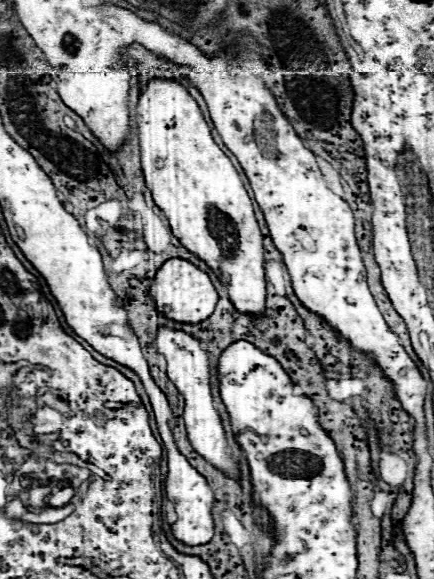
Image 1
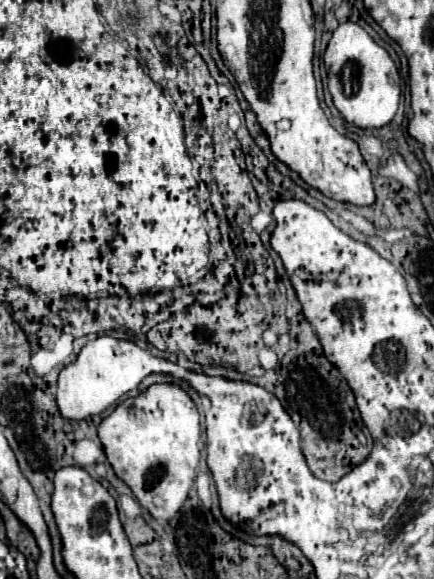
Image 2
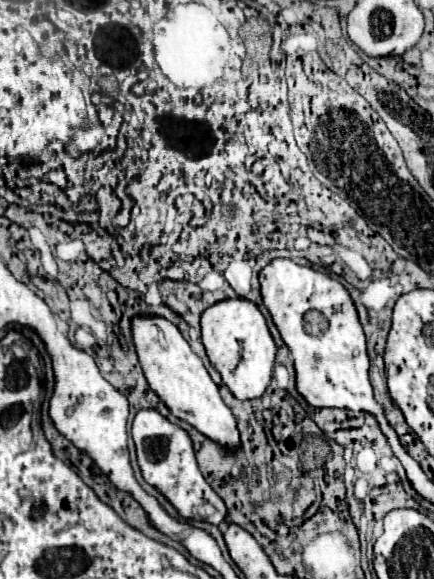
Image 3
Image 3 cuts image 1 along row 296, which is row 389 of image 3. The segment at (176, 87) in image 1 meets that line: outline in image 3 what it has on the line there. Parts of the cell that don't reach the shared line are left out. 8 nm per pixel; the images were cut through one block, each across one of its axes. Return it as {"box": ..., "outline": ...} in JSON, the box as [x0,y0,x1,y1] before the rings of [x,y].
{"box":[202,298,276,400],"outline":[[[226,298],[202,314],[202,342],[212,366],[238,400],[260,398],[270,384],[276,358],[276,342],[260,308],[246,298]]]}

